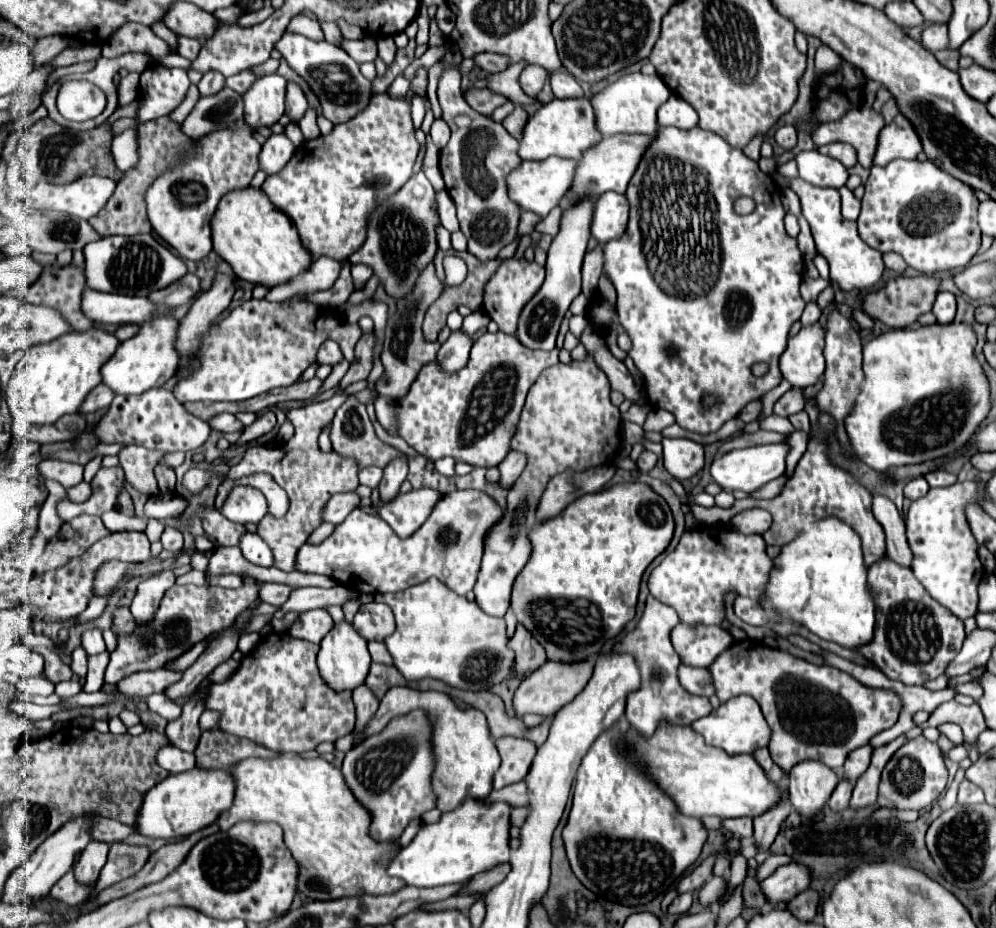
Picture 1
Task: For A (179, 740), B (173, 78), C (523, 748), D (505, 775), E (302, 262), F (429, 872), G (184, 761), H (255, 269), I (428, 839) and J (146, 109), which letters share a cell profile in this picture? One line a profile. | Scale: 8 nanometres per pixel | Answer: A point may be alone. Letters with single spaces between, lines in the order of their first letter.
A
B J
C D
E H
F I
G

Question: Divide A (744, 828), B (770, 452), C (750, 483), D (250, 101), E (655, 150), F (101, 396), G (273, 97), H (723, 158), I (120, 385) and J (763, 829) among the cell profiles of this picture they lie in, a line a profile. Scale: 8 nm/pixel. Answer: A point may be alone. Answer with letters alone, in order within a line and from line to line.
A
B C
D G
E H
F
I
J

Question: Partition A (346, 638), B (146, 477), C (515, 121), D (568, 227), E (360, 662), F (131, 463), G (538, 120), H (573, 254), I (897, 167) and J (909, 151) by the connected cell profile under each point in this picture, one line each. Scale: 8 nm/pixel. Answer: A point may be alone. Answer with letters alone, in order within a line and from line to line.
A E
B F
C
D H
G
I
J

